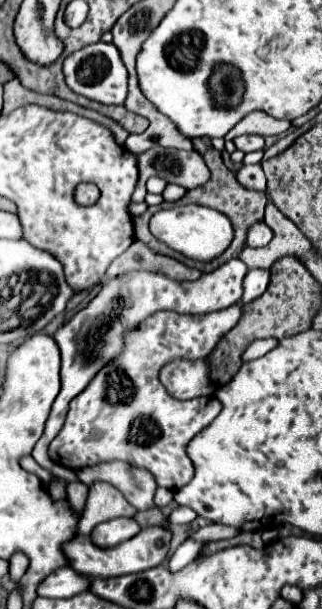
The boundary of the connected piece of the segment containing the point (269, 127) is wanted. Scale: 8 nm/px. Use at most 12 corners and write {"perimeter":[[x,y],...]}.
{"perimeter":[[263,111],[243,117],[224,137],[281,135],[291,127]]}

